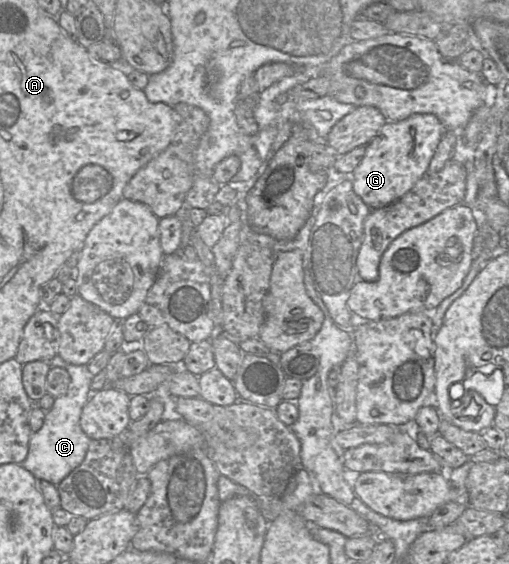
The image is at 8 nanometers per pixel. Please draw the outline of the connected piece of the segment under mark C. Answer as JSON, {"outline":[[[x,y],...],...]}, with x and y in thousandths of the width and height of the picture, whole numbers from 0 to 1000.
{"outline":[[[114,628],[94,644],[100,652],[128,652],[139,670],[138,681],[132,697],[110,706],[102,723],[90,730],[83,757],[73,766],[63,768],[55,807],[43,824],[71,849],[88,851],[112,862],[161,821],[177,789],[179,778],[157,755],[157,738],[165,718],[181,699],[183,663],[171,647],[132,644]]]}

